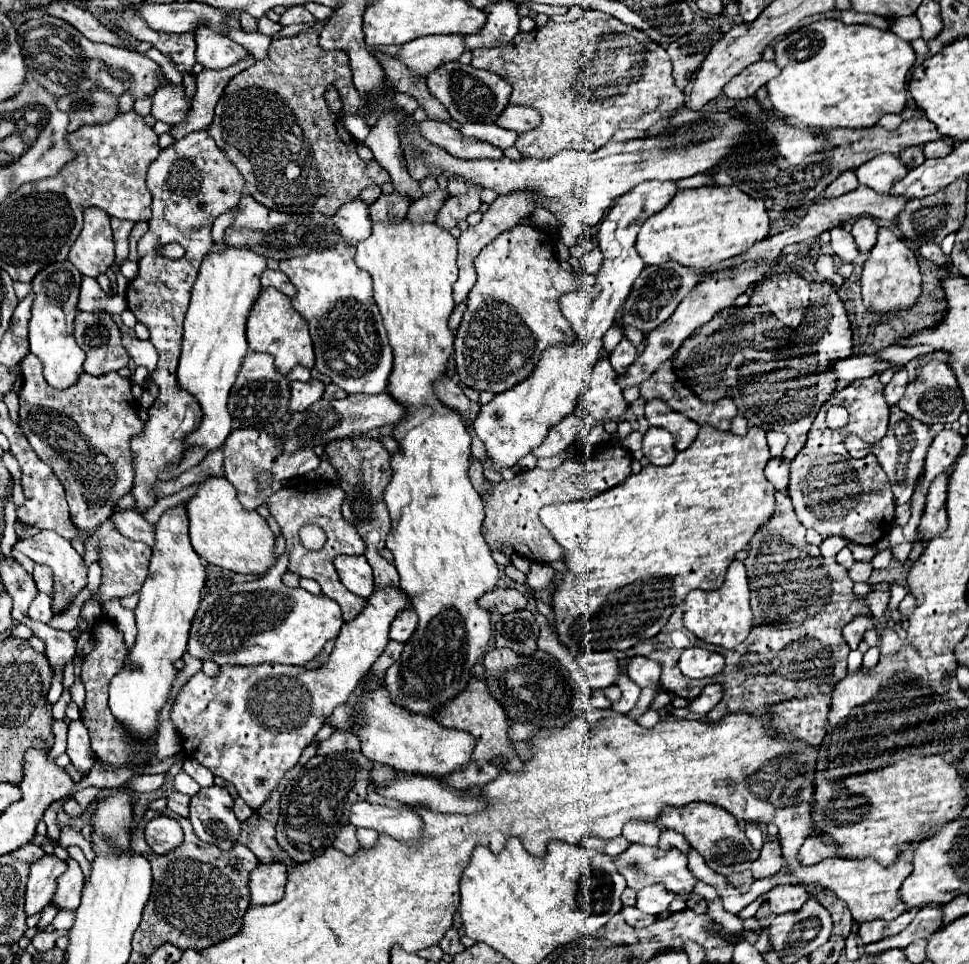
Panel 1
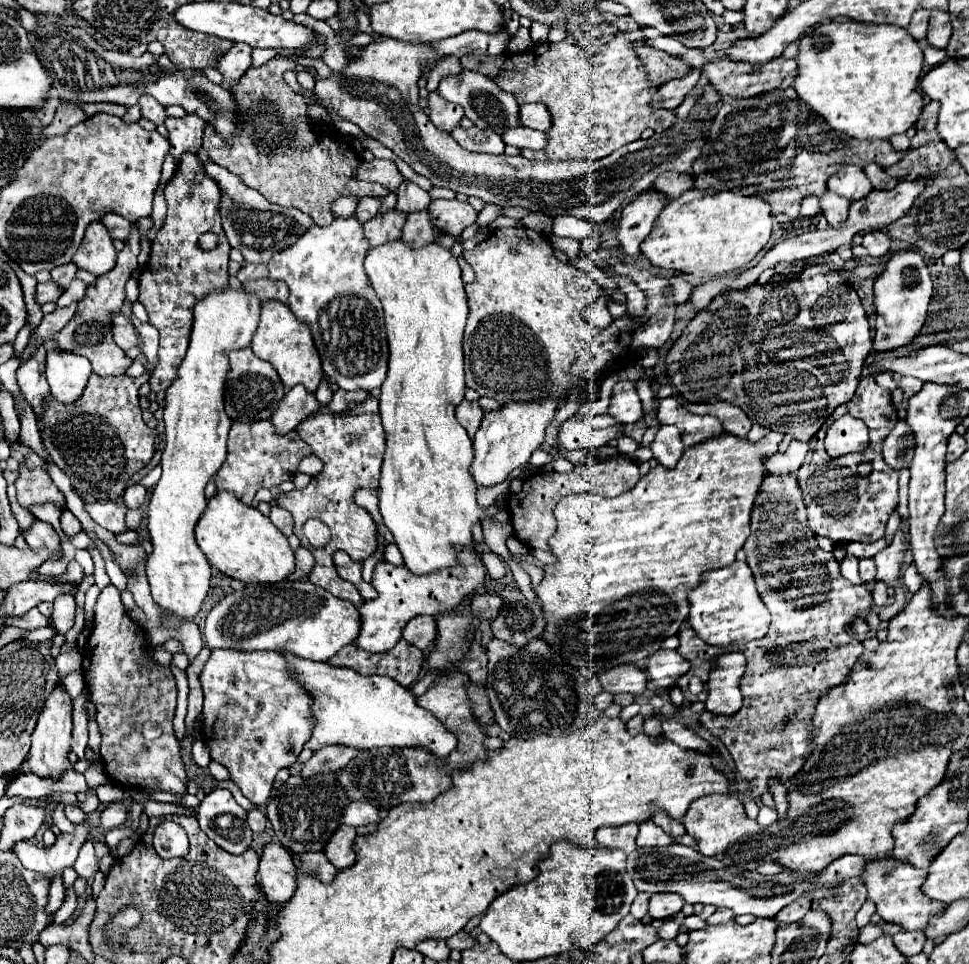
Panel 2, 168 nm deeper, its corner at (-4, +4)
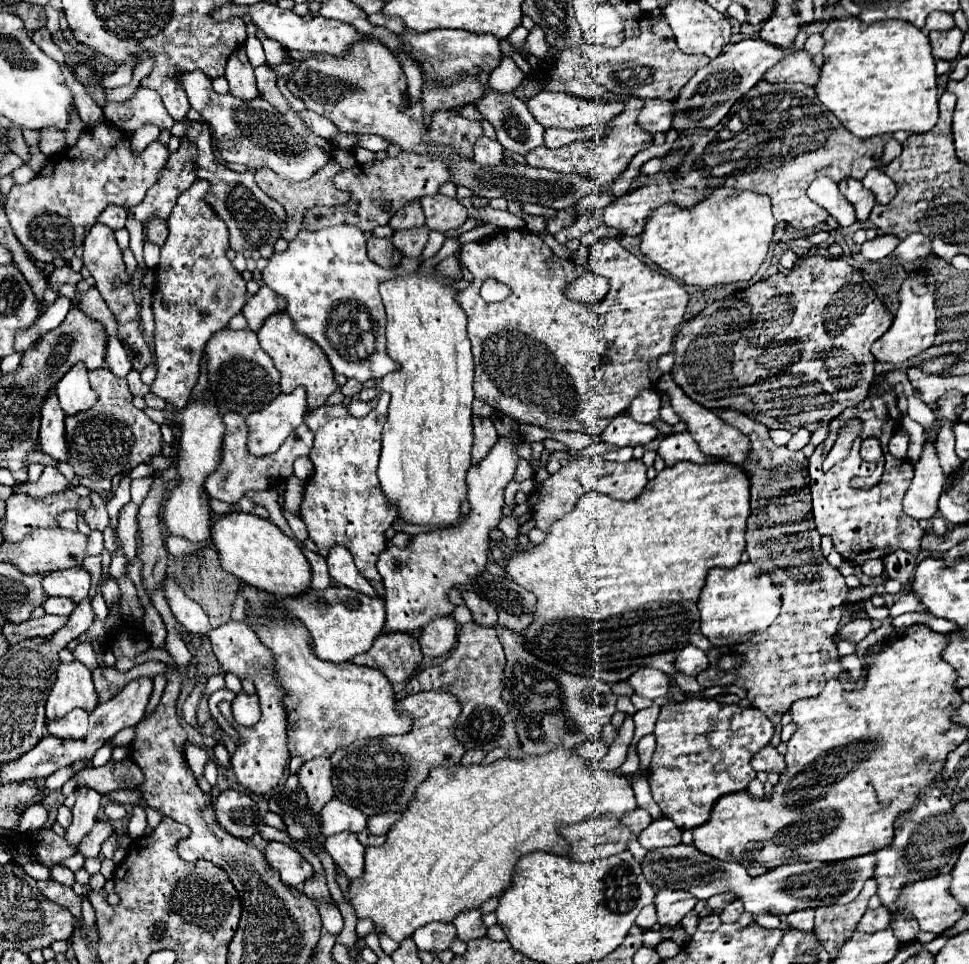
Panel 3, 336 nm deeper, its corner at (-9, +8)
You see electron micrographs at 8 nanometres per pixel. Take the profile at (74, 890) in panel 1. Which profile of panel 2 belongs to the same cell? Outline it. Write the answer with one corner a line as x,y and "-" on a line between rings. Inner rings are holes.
86,841
82,845
74,869
76,869
78,877
82,877
82,879
88,879
88,877
92,877
98,871
98,861
94,857
94,845
92,845
92,841

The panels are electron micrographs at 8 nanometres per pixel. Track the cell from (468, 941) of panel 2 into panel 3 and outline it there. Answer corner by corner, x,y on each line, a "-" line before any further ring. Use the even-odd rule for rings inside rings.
469,909
469,911
459,913
453,919
453,925
457,927
457,937
465,943
471,939
479,939
479,937
487,935
487,927
483,923
481,909

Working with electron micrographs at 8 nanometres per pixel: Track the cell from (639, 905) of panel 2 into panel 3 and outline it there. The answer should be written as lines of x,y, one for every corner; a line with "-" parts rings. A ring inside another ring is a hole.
647,905
647,907
643,907
643,911
639,913
639,917
637,917
637,921
635,921
641,929
645,929
645,931
649,931
655,923
657,923
657,913
655,913
655,907
653,905

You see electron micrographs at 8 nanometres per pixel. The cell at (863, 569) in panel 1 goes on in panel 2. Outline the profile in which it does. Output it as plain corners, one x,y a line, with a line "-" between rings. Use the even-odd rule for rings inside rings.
872,557
860,559
860,577
862,581
872,581
876,577
876,563

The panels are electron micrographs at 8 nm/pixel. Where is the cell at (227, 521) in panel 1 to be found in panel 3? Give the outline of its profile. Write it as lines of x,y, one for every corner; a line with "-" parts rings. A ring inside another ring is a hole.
251,513
225,515
217,523
213,523
211,539
215,543
223,569
233,573
247,585
275,593
277,597
295,597
311,587
311,567
303,551
269,519
261,519

